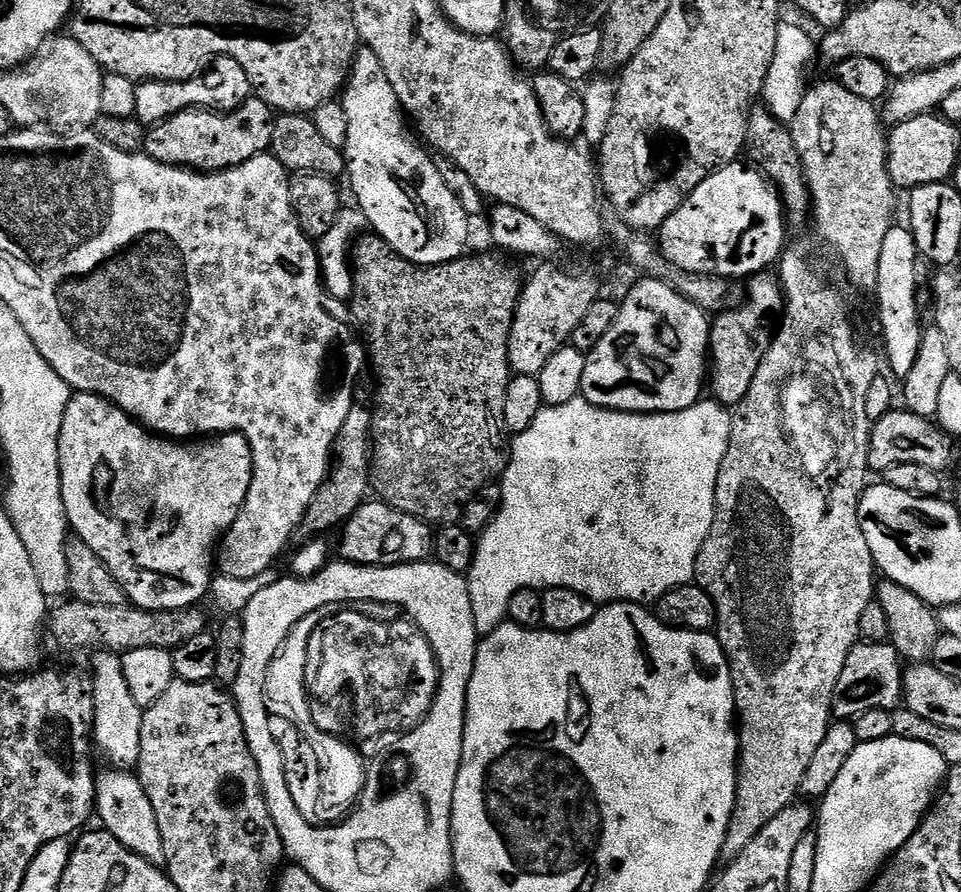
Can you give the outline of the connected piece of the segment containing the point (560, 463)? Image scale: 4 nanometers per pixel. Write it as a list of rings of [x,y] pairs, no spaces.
[[[577,398],[562,406],[544,407],[534,418],[530,430],[515,433],[510,444],[510,455],[502,473],[500,486],[500,509],[490,522],[490,526],[479,533],[476,540],[476,553],[472,559],[470,570],[466,573],[470,590],[470,606],[474,610],[474,626],[481,637],[493,632],[499,624],[508,620],[510,598],[518,594],[518,590],[534,588],[569,588],[578,590],[586,598],[590,598],[597,606],[605,604],[642,604],[652,606],[668,591],[676,587],[691,585],[696,578],[698,554],[706,542],[716,517],[716,487],[718,486],[718,470],[722,466],[722,458],[728,449],[732,433],[732,412],[725,405],[712,398],[701,399],[699,404],[681,412],[654,412],[641,414],[638,412],[615,412],[609,408],[594,406],[589,400]]]

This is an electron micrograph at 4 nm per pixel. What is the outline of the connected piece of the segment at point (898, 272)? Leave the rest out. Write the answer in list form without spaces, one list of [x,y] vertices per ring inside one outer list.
[[[894,224],[886,232],[885,241],[882,242],[881,257],[879,259],[878,278],[874,285],[874,293],[878,296],[878,310],[880,312],[880,322],[882,324],[882,334],[884,336],[884,346],[890,362],[890,366],[897,377],[908,376],[910,369],[914,366],[914,361],[918,356],[918,346],[921,345],[923,336],[922,323],[918,316],[918,268],[917,262],[920,262],[920,255],[917,250],[917,243],[911,229],[902,224]]]

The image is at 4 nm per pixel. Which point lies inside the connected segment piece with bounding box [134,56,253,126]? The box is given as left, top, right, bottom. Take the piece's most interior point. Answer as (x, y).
(225, 87)

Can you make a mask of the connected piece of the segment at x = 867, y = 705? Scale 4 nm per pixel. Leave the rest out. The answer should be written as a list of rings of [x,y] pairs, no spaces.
[[[857,642],[842,666],[838,686],[832,695],[832,714],[836,720],[851,721],[866,710],[896,710],[904,699],[904,668],[902,657],[891,642],[869,644]]]

